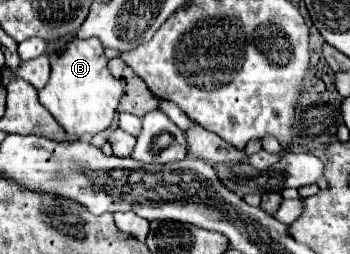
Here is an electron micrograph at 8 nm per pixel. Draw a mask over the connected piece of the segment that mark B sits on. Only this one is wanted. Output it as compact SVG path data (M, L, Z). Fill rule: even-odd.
M75 38L65 52L49 54L51 58L51 78L43 90L39 90L39 102L51 112L51 116L61 124L61 128L73 136L81 138L85 134L99 134L105 130L121 98L121 84L107 70L107 58L103 56L103 46L97 38L81 40Z

